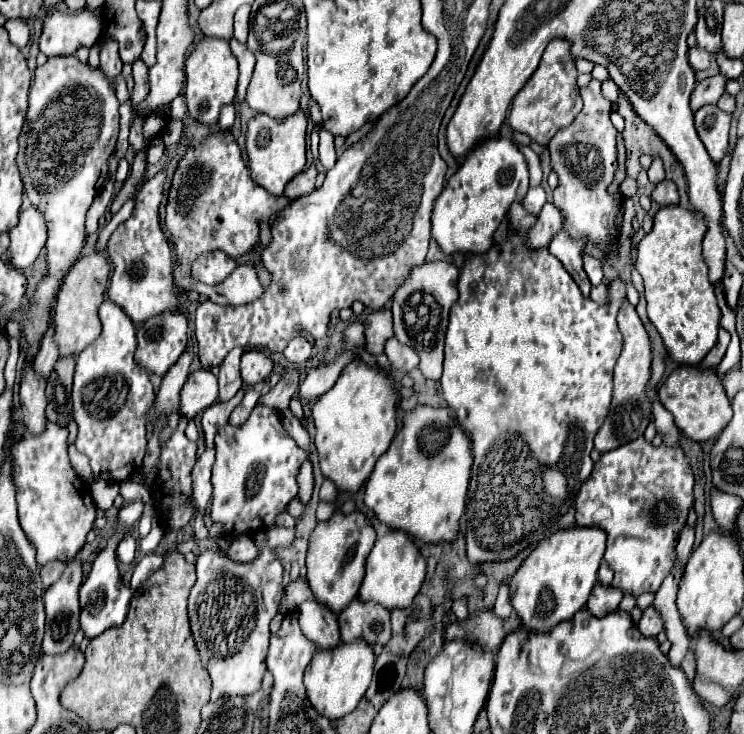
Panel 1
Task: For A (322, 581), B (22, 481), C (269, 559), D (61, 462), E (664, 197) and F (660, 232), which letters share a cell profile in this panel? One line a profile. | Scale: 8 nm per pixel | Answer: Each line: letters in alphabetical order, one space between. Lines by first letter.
A
B D
C
E
F

